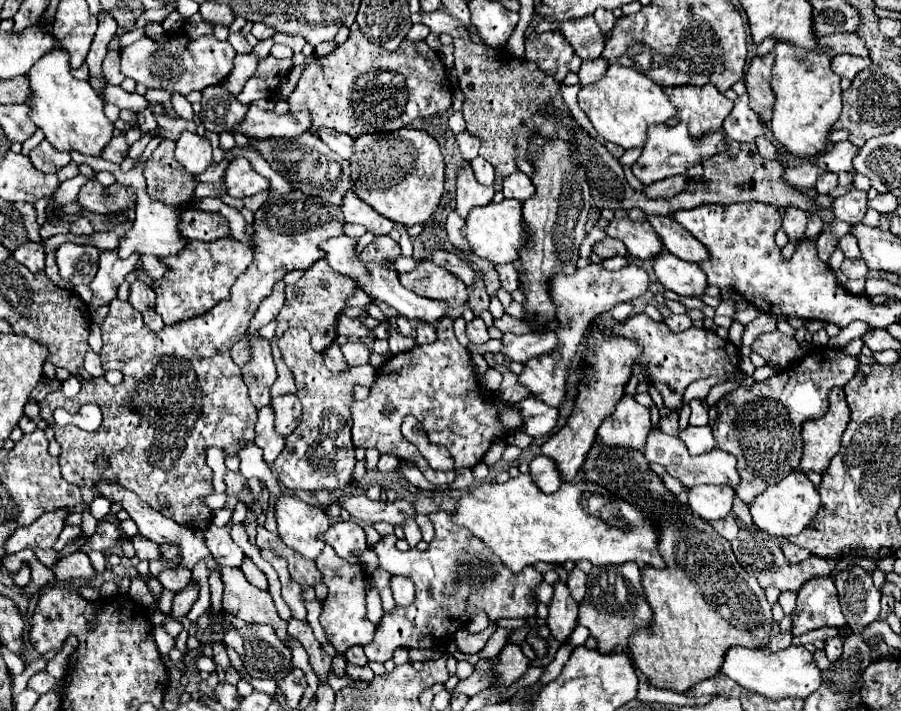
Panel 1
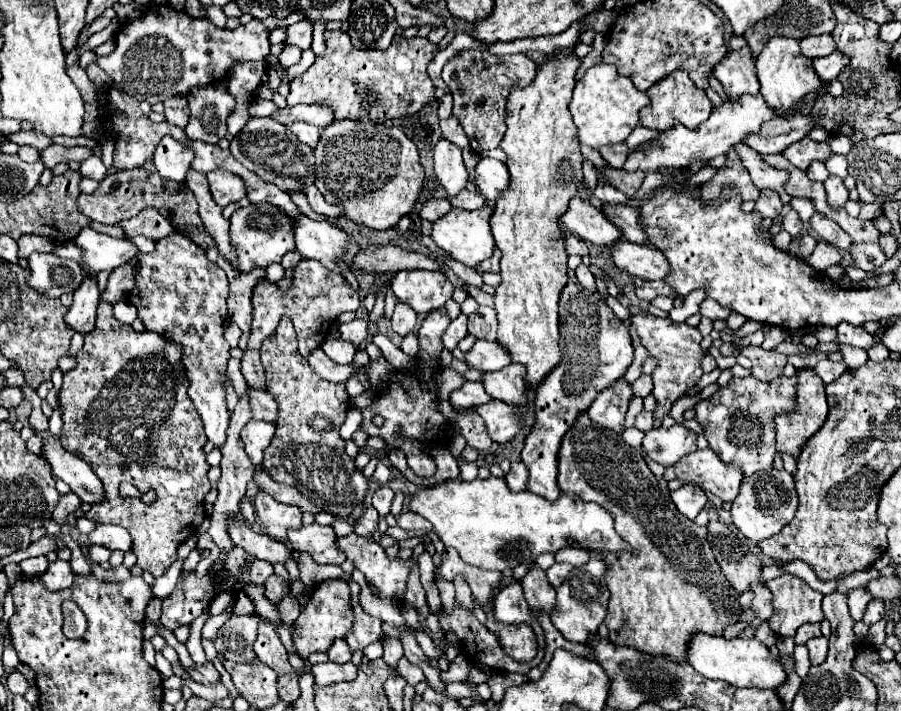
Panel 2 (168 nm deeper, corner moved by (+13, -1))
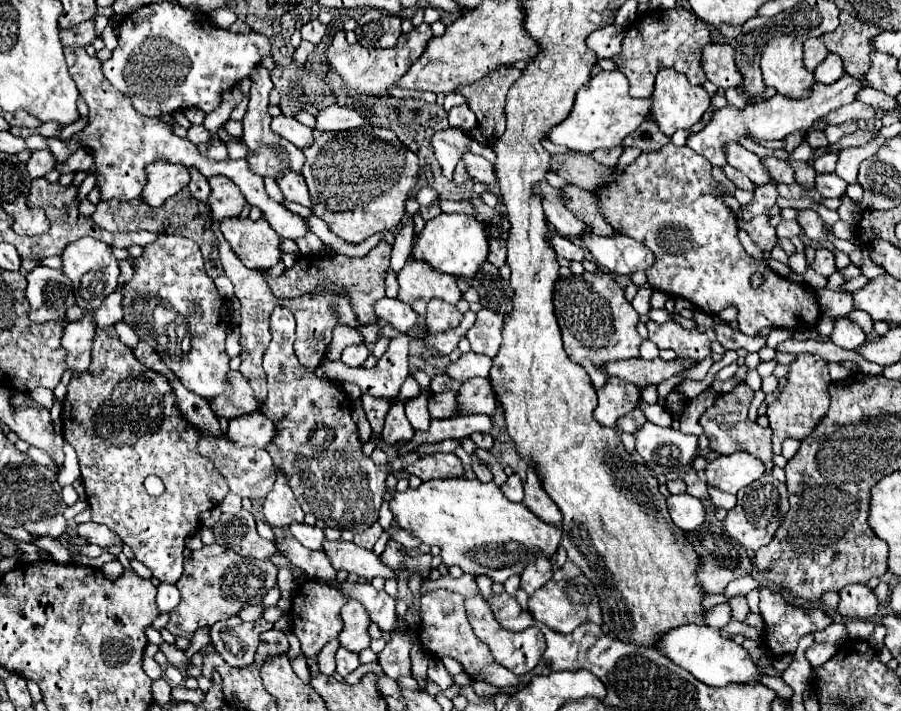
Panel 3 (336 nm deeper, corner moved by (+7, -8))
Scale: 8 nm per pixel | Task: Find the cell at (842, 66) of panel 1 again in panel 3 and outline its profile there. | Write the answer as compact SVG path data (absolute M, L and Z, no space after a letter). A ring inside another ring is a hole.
M827 53L827 57L813 71L817 83L835 83L843 73L845 71L841 67L841 59L837 55L833 55L833 53Z

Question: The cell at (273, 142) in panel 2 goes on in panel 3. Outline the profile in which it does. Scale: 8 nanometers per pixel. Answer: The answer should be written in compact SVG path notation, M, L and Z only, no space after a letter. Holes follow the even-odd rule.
M259 65L251 71L251 95L249 95L249 107L247 107L247 113L245 117L241 119L243 123L243 141L247 143L249 147L249 155L247 155L247 161L249 161L249 167L253 173L257 175L263 175L263 177L271 177L271 175L277 175L277 171L281 167L293 167L293 171L301 171L303 167L303 155L301 155L301 149L293 147L293 143L281 139L279 135L275 135L269 127L271 123L271 115L267 113L267 105L269 105L269 91L273 89L273 83L269 79L269 71Z

